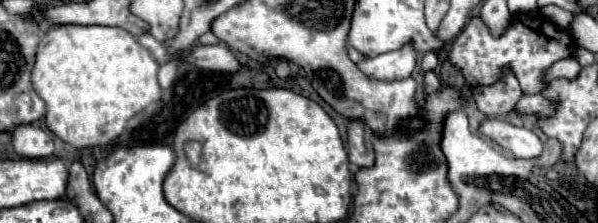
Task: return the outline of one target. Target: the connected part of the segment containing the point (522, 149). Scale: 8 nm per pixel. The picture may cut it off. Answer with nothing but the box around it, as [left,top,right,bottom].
[478,119,542,159]

